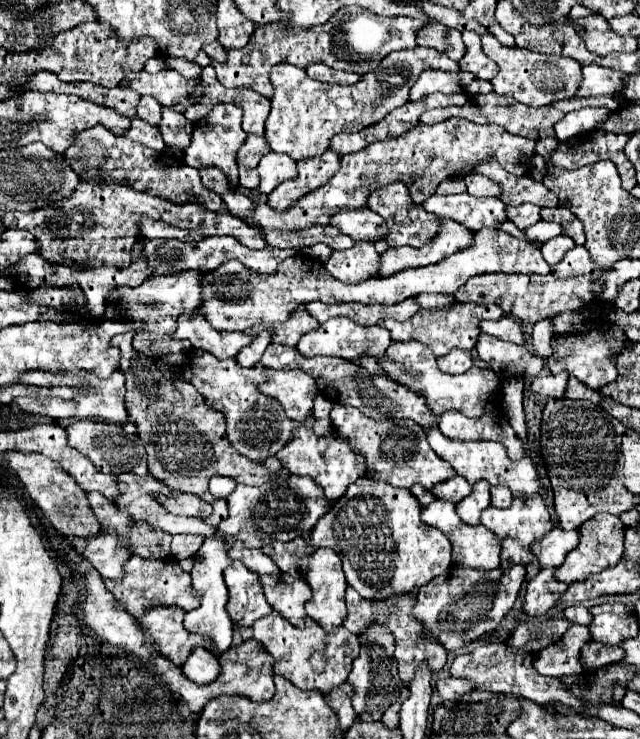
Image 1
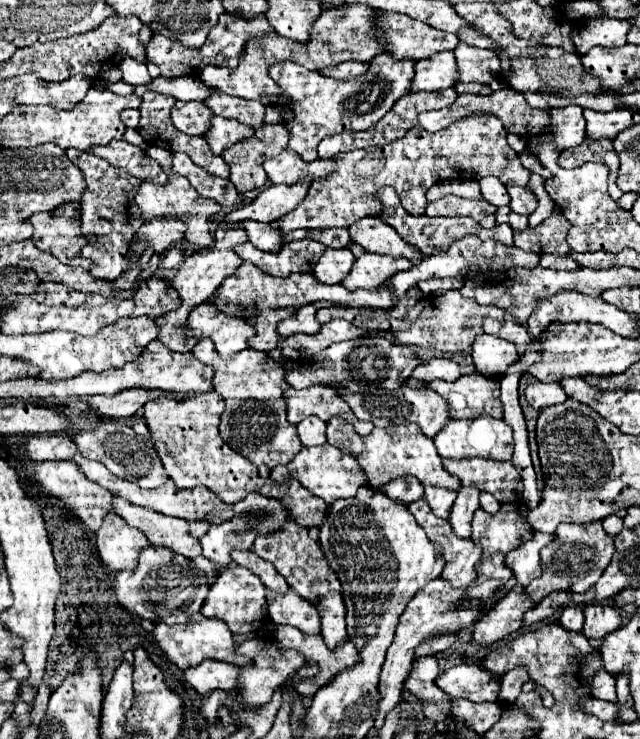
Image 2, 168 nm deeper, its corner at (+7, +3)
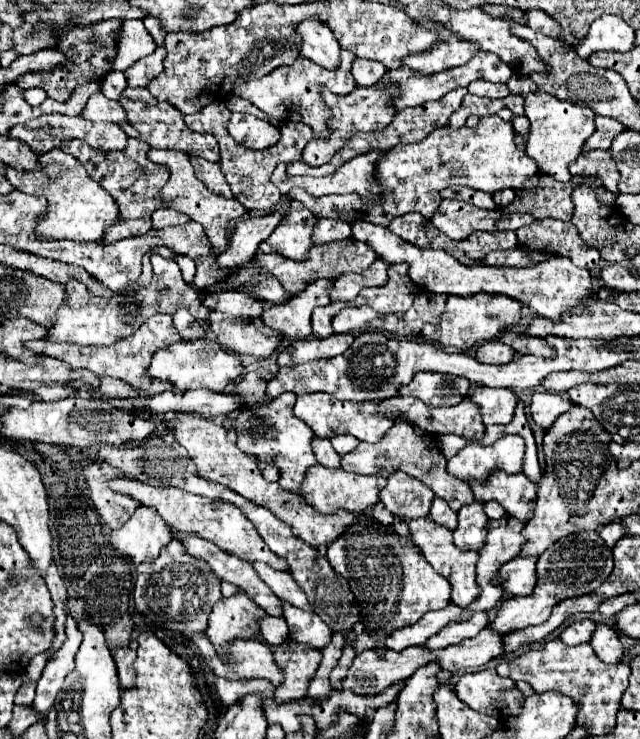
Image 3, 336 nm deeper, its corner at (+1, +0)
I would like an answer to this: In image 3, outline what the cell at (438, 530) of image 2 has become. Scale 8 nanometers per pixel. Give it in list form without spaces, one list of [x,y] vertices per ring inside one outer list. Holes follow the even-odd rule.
[[[424,515],[424,517],[418,517],[418,519],[410,519],[408,521],[408,527],[410,527],[410,533],[414,537],[414,543],[420,545],[424,557],[428,559],[428,563],[440,573],[444,575],[450,585],[452,585],[452,603],[460,605],[460,607],[468,607],[470,601],[474,601],[478,595],[480,595],[480,587],[476,583],[476,575],[474,575],[474,567],[476,567],[476,561],[478,561],[478,553],[476,551],[462,551],[454,545],[452,541],[452,531],[440,523],[434,523],[430,519],[430,515]]]

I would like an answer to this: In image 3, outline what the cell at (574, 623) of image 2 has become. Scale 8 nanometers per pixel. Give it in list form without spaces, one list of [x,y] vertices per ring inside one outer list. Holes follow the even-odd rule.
[[[590,619],[574,621],[572,625],[568,625],[568,627],[562,631],[560,639],[562,639],[566,645],[580,645],[580,643],[586,643],[586,641],[590,641],[590,635],[592,635],[594,627],[596,627],[596,623],[590,621]]]

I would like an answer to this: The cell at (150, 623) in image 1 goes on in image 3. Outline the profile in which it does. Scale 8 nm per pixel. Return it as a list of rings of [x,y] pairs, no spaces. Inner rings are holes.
[[[200,633],[200,635],[194,635],[190,637],[192,645],[196,647],[198,655],[206,661],[206,665],[212,669],[212,673],[216,677],[220,675],[242,675],[242,677],[264,677],[268,679],[272,685],[278,685],[282,681],[282,673],[278,671],[276,663],[272,661],[272,649],[262,643],[262,641],[242,641],[242,639],[234,639],[228,643],[228,659],[224,661],[218,653],[216,653],[216,647],[210,643],[208,635],[206,633]]]

